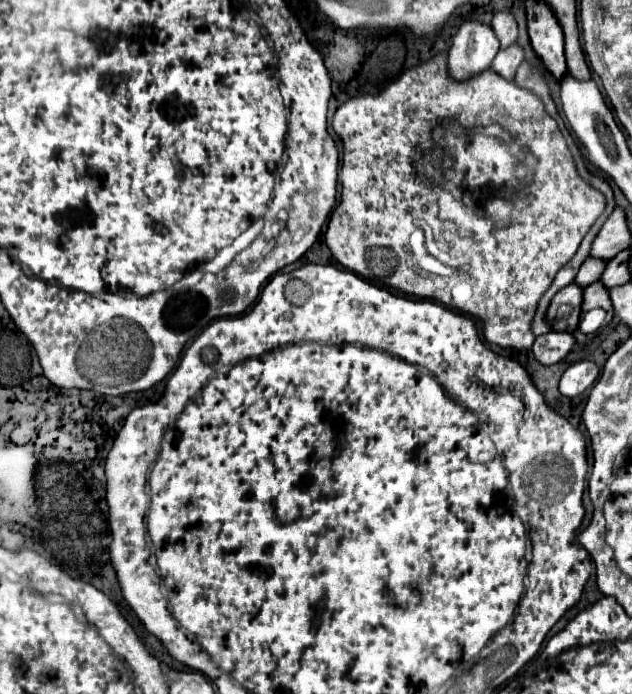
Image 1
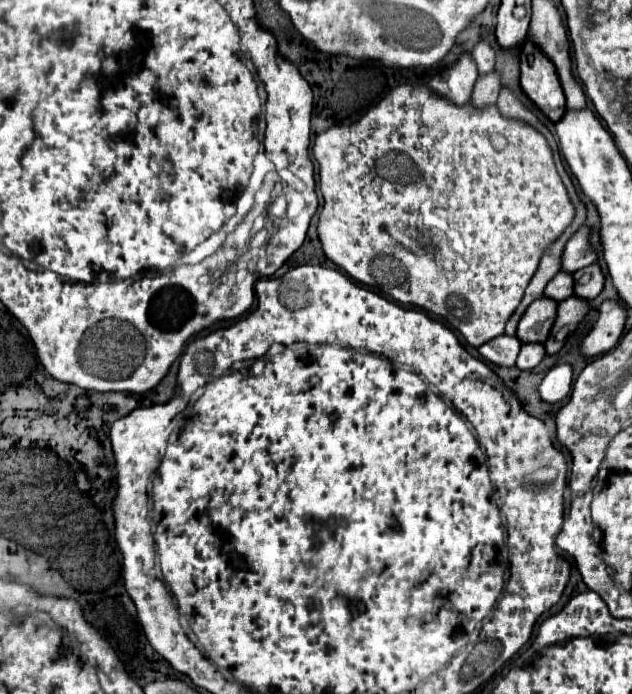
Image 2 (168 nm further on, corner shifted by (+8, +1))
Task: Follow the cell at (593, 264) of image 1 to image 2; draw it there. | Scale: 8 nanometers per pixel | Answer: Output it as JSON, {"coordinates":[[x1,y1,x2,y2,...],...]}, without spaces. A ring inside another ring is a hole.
{"coordinates":[[558,272,544,288,544,296,556,302,562,302,572,294,572,276,566,272]]}

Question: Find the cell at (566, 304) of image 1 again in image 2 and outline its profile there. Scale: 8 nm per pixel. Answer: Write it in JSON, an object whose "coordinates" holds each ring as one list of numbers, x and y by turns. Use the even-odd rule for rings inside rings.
{"coordinates":[[538,298,536,302,532,302,518,322,516,338,522,344,544,342,550,334,554,320,556,320,556,306,558,304,550,298]]}

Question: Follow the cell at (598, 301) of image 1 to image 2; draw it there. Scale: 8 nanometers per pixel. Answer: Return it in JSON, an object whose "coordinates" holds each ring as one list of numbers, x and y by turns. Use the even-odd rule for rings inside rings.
{"coordinates":[[570,296,568,300,560,302,558,310,556,310,556,322,554,322,552,330,550,330,550,336,558,334,564,326,574,328,586,316,586,312,588,312,588,302,586,300]]}

